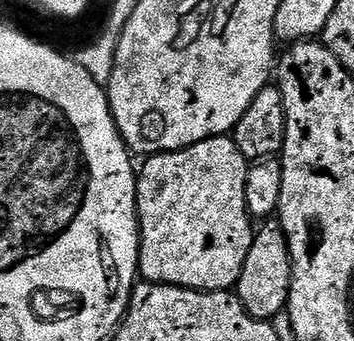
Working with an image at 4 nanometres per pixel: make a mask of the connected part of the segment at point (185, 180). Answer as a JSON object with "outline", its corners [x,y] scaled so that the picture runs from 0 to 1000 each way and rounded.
{"outline":[[[610,396],[605,408],[582,408],[542,431],[514,431],[508,443],[458,443],[412,469],[407,490],[387,501],[387,613],[393,616],[393,806],[418,830],[463,830],[492,842],[520,842],[537,853],[653,853],[692,789],[692,760],[703,754],[703,730],[720,704],[715,645],[698,622],[692,589],[692,531],[703,469],[669,437],[661,405],[641,396]]]}

